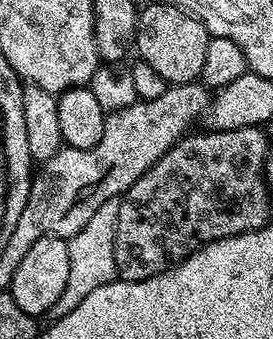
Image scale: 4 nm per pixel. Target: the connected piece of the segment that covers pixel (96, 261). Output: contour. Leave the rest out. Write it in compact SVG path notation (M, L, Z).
M120 198L106 201L99 205L99 210L92 215L91 221L79 229L67 241L69 256L71 257L71 273L67 273L67 286L63 288L63 294L55 305L51 305L48 313L50 320L67 317L67 313L73 312L90 293L95 293L103 285L114 282L118 278L117 266L115 265L115 229L119 221Z

